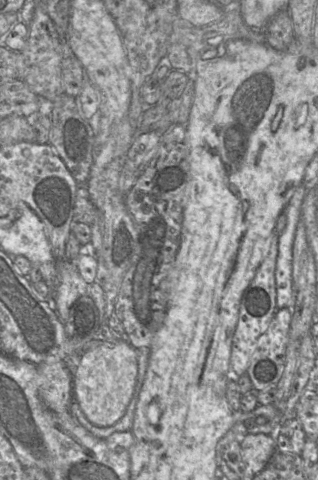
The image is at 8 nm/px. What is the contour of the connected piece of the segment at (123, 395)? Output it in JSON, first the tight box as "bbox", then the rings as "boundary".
{"bbox":[72,337,137,427],"boundary":[[[122,337],[112,344],[99,344],[83,351],[73,363],[72,394],[85,417],[92,424],[106,427],[115,424],[125,413],[137,379],[137,352]]]}

